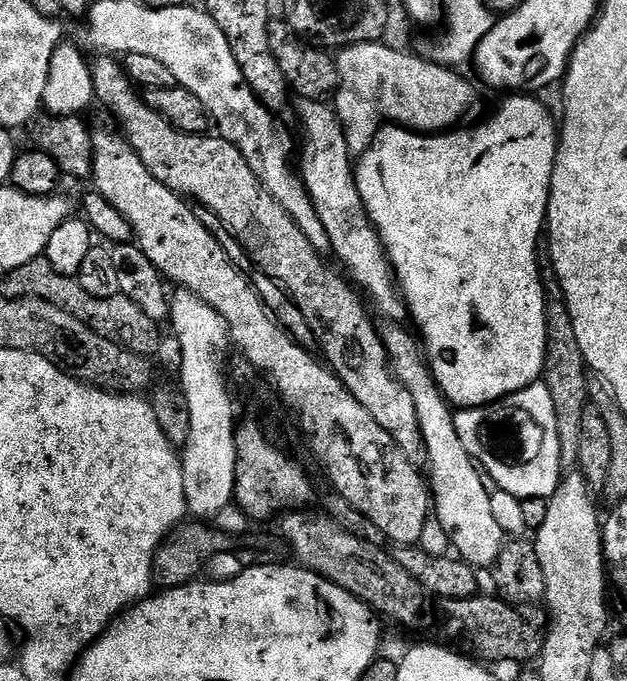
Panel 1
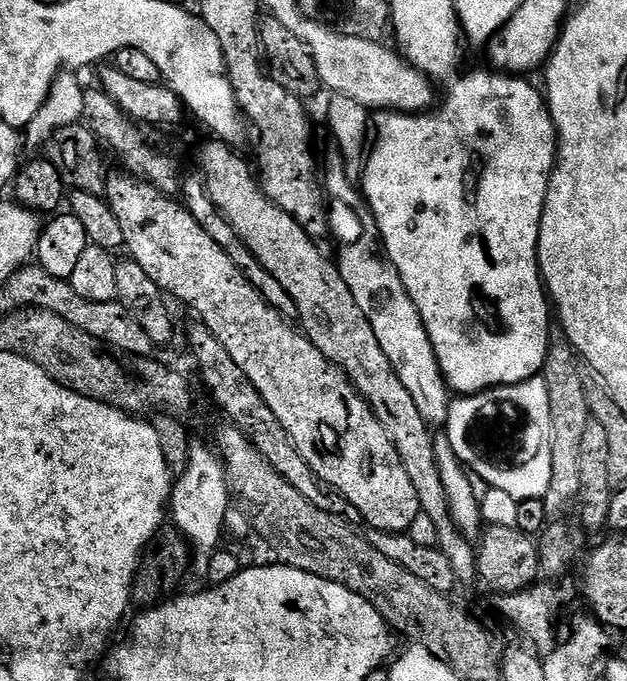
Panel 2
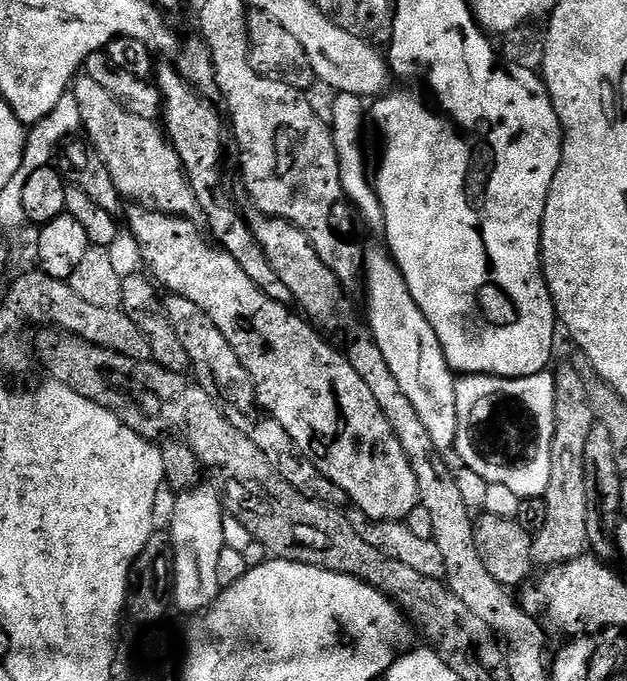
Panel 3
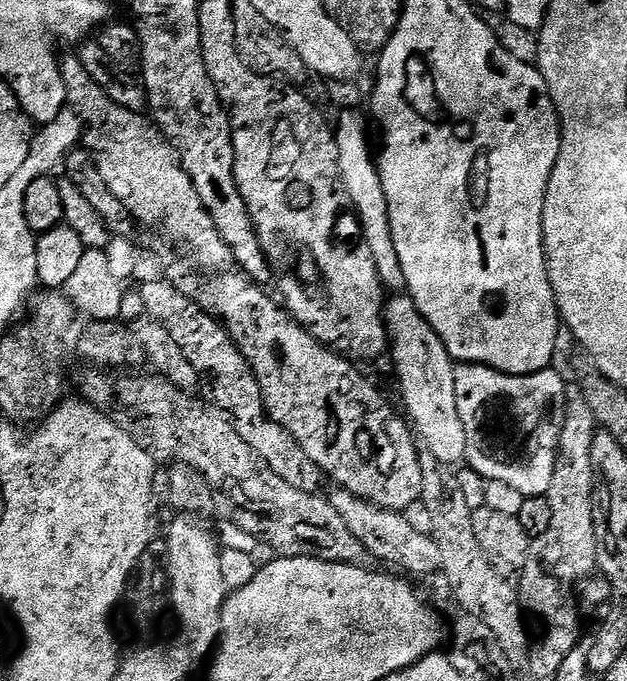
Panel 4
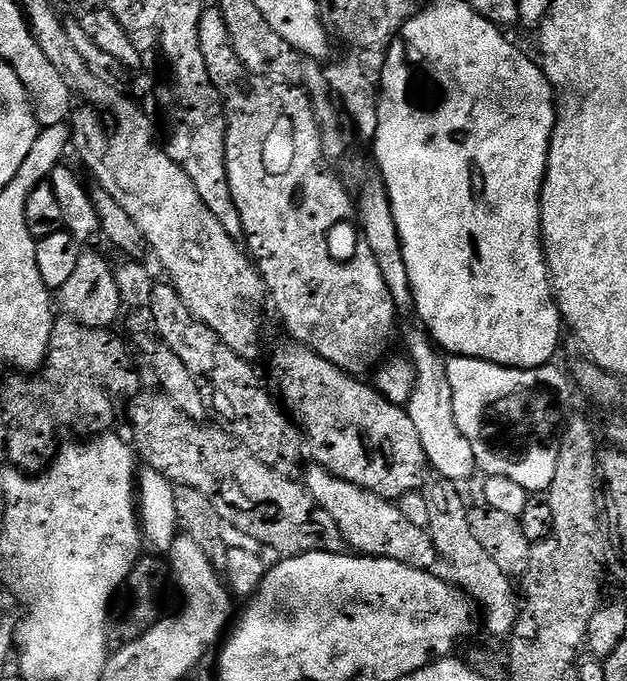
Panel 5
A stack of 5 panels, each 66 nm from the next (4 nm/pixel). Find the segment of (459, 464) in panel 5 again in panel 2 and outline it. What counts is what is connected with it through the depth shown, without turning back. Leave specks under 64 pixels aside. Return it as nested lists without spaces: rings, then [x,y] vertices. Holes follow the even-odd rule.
[[[363,211],[356,216],[360,223],[360,237],[353,244],[344,244],[340,248],[338,267],[342,279],[346,281],[346,286],[350,286],[350,294],[354,294],[354,302],[358,302],[362,314],[366,314],[366,322],[370,322],[370,327],[374,329],[378,346],[382,346],[386,358],[390,358],[398,378],[402,378],[402,386],[410,390],[410,398],[414,398],[418,410],[422,410],[422,418],[429,425],[443,425],[448,419],[450,389],[438,366],[430,334],[426,334],[426,326],[418,314],[418,306],[414,306],[394,262],[384,250],[376,219],[371,211]]]

